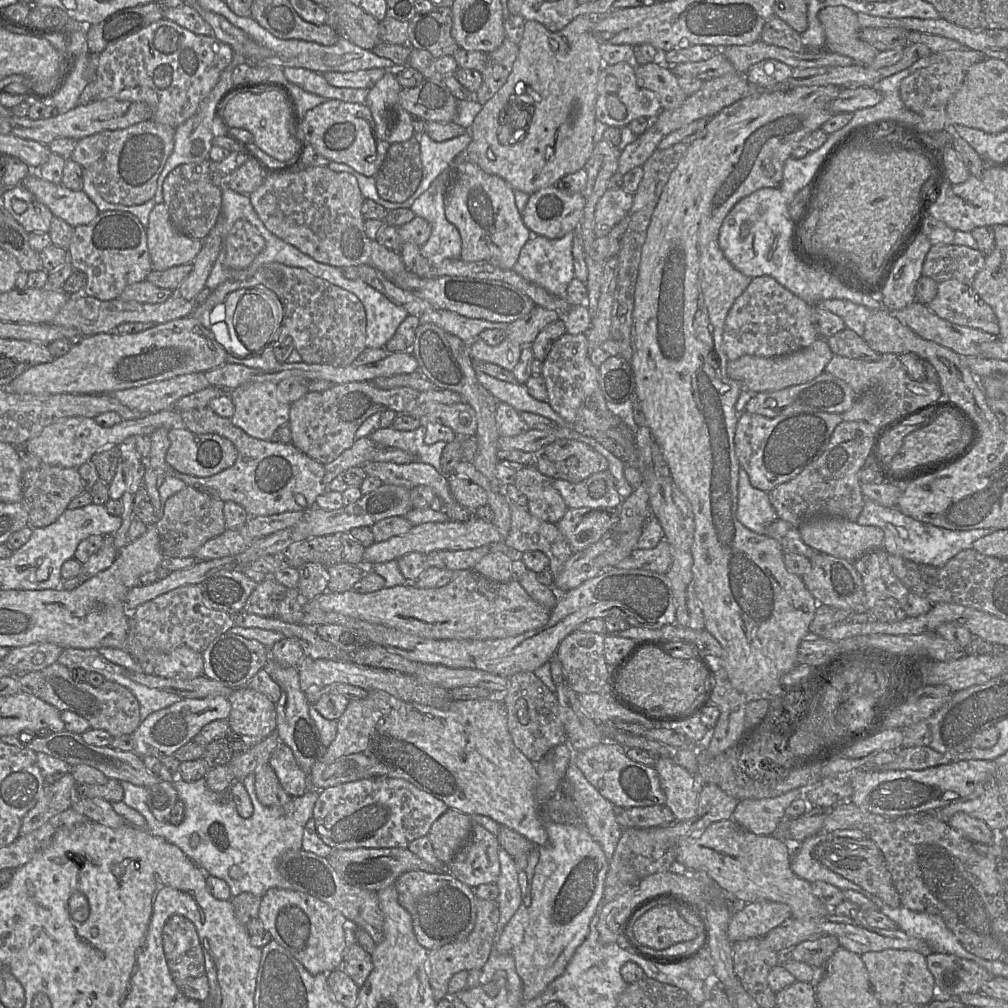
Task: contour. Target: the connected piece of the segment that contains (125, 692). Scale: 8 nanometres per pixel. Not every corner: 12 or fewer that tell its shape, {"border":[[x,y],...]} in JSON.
{"border":[[58,662],[38,697],[115,738],[140,725],[140,704],[106,679],[78,682]]}

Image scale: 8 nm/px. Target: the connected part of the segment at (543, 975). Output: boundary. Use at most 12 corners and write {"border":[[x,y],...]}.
{"border":[[584,823],[514,858],[522,902],[494,945],[523,998],[563,974],[610,864]]}

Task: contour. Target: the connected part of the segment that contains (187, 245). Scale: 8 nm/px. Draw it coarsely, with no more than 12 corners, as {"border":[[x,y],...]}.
{"border":[[164,202],[146,233],[153,270],[192,263],[202,247],[174,227]]}

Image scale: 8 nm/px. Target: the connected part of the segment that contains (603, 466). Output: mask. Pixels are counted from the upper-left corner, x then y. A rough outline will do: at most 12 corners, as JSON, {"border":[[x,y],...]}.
{"border":[[558,439],[534,453],[552,480],[580,483],[608,469],[591,446]]}

